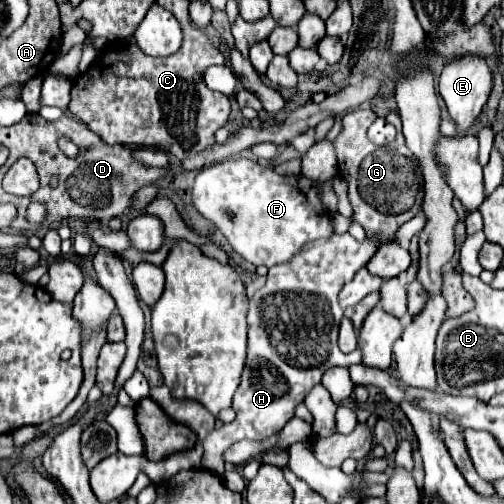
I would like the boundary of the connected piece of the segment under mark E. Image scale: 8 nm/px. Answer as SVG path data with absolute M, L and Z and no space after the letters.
M469 53L465 57L445 65L445 69L443 69L441 77L439 77L439 93L441 93L443 101L447 103L451 119L457 125L457 135L469 133L469 129L475 125L483 105L489 99L491 89L493 89L493 75L491 75L487 63L481 57Z

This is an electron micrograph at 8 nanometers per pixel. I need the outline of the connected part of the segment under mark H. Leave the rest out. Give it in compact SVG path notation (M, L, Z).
M349 233L333 235L329 239L307 243L289 263L269 269L265 287L249 301L249 353L241 385L233 397L237 417L233 423L215 429L202 441L202 469L222 476L225 473L223 453L233 443L241 439L263 441L275 431L279 433L293 417L295 405L303 401L305 391L313 389L329 367L361 363L359 349L345 355L337 347L337 329L343 319L337 295L345 281L351 281L353 275L373 257L377 247L379 245L373 239L359 243Z

